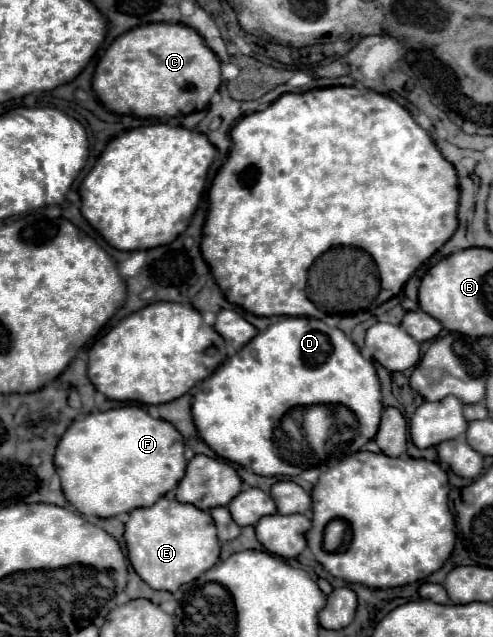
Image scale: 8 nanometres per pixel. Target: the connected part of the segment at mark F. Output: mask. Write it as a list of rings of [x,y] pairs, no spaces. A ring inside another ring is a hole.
[[[119,407],[103,413],[91,413],[81,421],[73,421],[57,445],[55,467],[67,501],[79,513],[93,517],[115,517],[119,513],[129,513],[135,507],[151,507],[167,491],[177,487],[187,467],[183,447],[181,433],[169,421],[153,419],[143,407]]]

